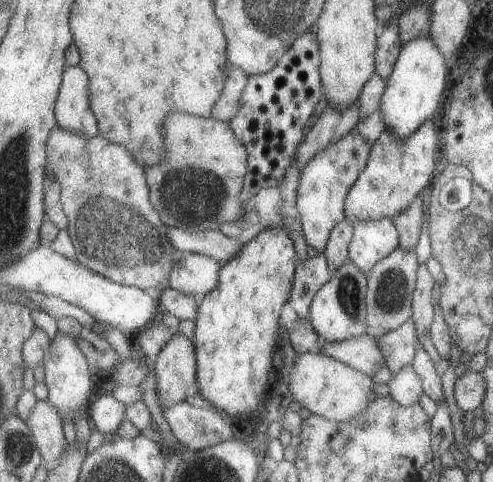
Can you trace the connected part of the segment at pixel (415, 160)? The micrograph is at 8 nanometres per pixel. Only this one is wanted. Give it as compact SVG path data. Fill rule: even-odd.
M432 119L421 124L419 131L409 138L399 138L391 128L379 136L373 145L367 168L347 196L346 219L353 225L357 220L383 220L399 216L403 210L411 207L425 186L436 179L433 172L437 162L435 150L439 144L439 134L437 136L438 129Z

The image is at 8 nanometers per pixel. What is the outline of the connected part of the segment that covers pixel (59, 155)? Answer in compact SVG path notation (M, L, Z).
M57 126L54 133L48 140L47 156L48 166L53 169L53 172L62 184L62 205L64 211L67 213L68 219L70 220L70 225L67 229L70 232L75 246L77 247L78 260L87 268L90 268L93 272L99 273L104 277L110 278L112 281L122 285L130 287L135 285L136 287L142 289L155 288L155 290L160 290L161 292L171 288L171 273L174 271L175 265L178 263L175 261L176 248L169 239L169 227L165 224L165 222L163 222L162 216L159 212L157 212L157 209L151 202L150 184L148 183L148 178L146 177L146 170L138 163L134 155L131 154L123 145L108 141L106 137L101 136L100 133L93 138L82 137Z

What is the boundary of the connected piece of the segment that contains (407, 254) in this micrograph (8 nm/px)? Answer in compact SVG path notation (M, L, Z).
M399 246L387 259L381 260L368 273L367 292L367 335L379 339L393 330L397 330L414 314L413 296L415 293L419 258L416 248L403 250Z

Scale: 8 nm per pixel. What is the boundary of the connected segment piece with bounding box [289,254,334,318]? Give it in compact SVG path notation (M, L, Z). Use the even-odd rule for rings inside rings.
M324 254L308 258L298 264L294 279L294 290L289 300L298 318L310 318L312 303L321 288L333 278L334 271Z

